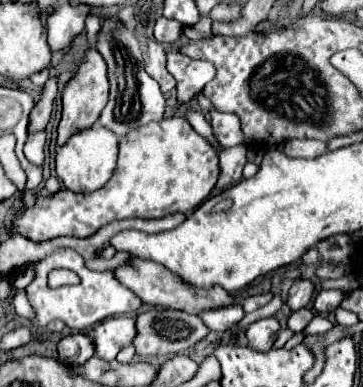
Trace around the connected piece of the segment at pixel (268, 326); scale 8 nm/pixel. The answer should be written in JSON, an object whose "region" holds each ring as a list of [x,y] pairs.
{"region":[[[269,317],[269,319],[259,319],[251,323],[245,335],[251,349],[269,351],[277,339],[277,331],[279,331],[279,321],[275,317]]]}

